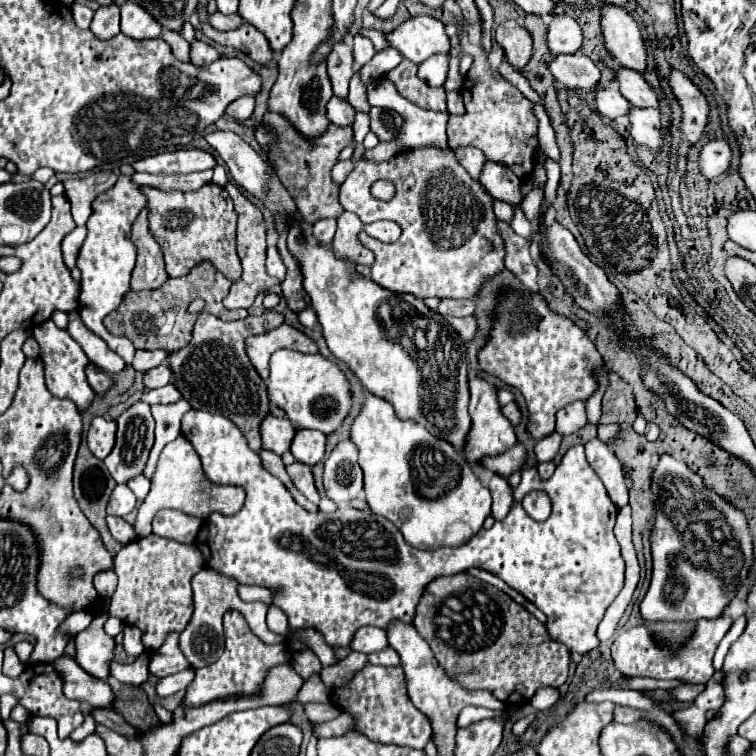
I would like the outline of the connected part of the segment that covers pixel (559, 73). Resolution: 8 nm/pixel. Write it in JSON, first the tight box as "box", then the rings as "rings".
{"box":[550,53,600,91],"rings":[[[584,53],[558,55],[550,63],[550,71],[556,77],[556,81],[560,81],[568,89],[592,91],[592,89],[596,89],[596,85],[600,81],[600,69]]]}

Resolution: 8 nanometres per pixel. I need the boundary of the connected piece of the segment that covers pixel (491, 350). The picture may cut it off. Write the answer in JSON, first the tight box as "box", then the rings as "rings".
{"box":[478,291,602,439],"rings":[[[506,291],[502,295],[498,311],[496,311],[496,323],[490,333],[490,341],[480,351],[478,361],[480,361],[480,367],[488,375],[502,379],[506,385],[518,389],[524,395],[528,411],[530,411],[528,431],[534,439],[542,439],[554,431],[556,413],[562,407],[566,407],[578,399],[588,399],[598,389],[598,383],[592,377],[592,369],[602,365],[600,353],[596,351],[594,343],[584,335],[584,331],[580,327],[576,327],[570,319],[552,313],[548,309],[546,301],[542,299],[542,295],[538,295],[538,293],[520,295],[516,291]]]}

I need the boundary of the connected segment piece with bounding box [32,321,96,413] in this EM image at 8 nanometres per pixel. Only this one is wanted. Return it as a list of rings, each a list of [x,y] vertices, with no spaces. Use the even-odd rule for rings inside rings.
[[[44,321],[42,325],[38,325],[32,335],[36,337],[38,345],[40,345],[40,359],[44,361],[46,367],[46,387],[54,397],[60,399],[70,399],[74,401],[74,405],[78,407],[78,411],[86,411],[90,407],[90,403],[94,401],[94,391],[86,381],[86,365],[88,365],[88,357],[82,351],[82,347],[70,337],[68,331],[58,329],[54,325],[54,321]]]

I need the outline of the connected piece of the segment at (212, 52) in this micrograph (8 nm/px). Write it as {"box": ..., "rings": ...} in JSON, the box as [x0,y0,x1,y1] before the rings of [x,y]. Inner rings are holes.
{"box":[190,39,220,65],"rings":[[[194,39],[192,43],[190,43],[190,61],[194,63],[194,65],[210,65],[212,61],[216,61],[220,55],[218,55],[218,51],[212,47],[212,45],[208,45],[208,43],[204,43],[204,41],[198,41],[198,39]]]}

